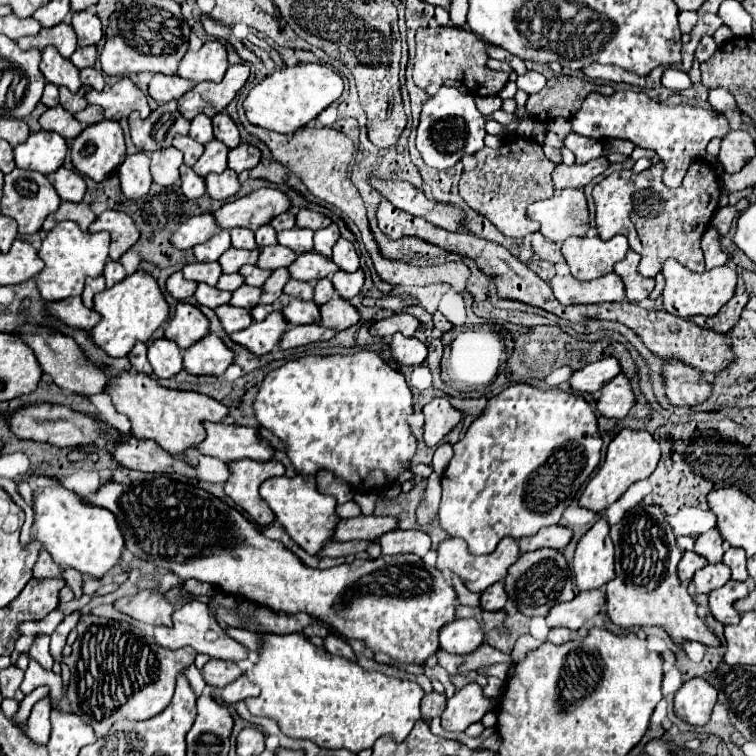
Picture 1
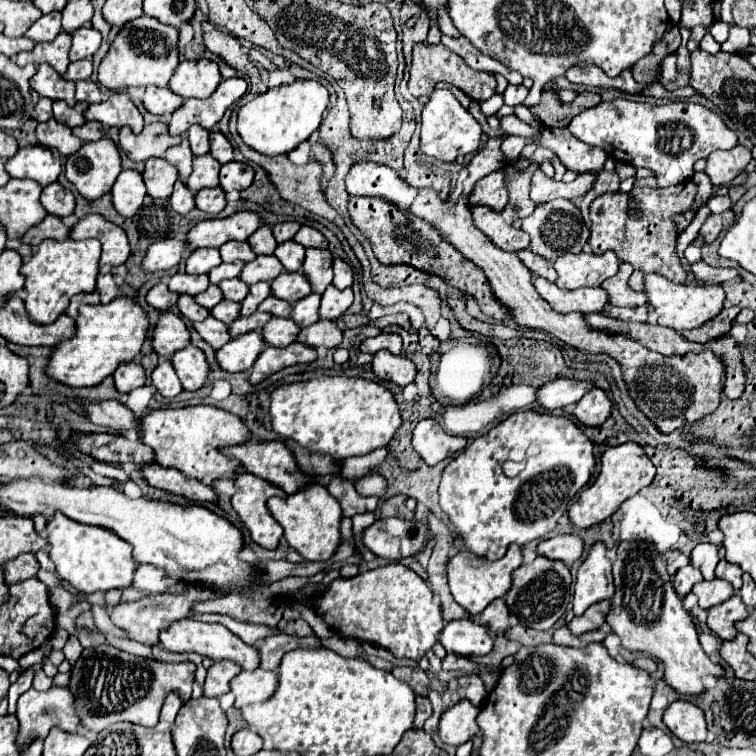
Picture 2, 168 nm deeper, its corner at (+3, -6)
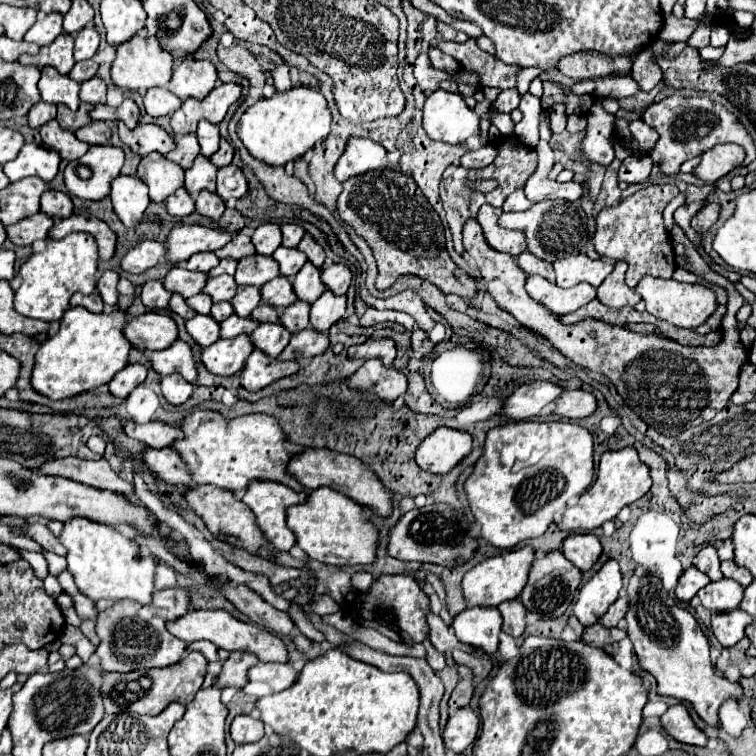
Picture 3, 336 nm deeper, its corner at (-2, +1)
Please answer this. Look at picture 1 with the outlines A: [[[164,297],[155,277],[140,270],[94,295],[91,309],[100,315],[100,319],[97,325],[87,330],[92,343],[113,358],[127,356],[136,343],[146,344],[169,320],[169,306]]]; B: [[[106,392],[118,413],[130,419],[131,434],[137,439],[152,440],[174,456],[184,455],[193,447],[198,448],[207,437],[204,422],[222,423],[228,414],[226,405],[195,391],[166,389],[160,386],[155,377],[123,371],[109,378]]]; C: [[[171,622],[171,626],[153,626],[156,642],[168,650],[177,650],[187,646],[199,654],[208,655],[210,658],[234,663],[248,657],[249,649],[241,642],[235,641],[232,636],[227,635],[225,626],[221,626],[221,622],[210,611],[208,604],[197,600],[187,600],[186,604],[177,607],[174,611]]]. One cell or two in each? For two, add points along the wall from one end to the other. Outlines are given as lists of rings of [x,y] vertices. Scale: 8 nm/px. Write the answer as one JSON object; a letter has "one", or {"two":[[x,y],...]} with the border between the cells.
{"A":"one","B":"one","C":"one"}

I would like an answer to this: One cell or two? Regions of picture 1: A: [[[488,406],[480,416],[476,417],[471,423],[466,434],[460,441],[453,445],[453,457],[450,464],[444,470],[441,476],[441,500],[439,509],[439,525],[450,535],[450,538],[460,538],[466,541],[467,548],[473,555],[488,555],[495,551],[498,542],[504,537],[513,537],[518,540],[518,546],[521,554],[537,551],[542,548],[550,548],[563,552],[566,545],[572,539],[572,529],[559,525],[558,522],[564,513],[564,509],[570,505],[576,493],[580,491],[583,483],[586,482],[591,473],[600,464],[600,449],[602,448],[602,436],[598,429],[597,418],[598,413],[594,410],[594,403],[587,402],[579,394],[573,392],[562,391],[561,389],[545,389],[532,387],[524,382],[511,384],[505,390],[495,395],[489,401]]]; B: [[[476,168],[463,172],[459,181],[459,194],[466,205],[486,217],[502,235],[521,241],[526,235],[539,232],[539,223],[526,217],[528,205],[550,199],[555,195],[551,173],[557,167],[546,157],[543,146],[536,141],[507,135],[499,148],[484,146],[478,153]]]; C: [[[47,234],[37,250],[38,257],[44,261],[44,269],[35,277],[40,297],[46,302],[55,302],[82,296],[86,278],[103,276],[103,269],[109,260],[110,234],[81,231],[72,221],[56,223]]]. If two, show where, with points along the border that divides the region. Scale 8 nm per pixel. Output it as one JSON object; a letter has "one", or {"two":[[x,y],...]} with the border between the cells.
{"A":{"two":[[557,524],[542,527],[534,534],[524,536],[518,540]]},"B":"one","C":"one"}

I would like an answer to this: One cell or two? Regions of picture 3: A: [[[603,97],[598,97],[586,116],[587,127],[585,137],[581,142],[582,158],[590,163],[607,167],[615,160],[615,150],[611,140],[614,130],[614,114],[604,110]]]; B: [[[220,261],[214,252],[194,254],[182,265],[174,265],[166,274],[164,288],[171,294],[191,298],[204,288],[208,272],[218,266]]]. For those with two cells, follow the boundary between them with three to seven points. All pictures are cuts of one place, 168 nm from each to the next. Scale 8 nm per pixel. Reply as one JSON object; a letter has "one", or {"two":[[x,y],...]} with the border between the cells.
{"A":"one","B":{"two":[[181,265],[191,271],[202,271],[207,275]]}}

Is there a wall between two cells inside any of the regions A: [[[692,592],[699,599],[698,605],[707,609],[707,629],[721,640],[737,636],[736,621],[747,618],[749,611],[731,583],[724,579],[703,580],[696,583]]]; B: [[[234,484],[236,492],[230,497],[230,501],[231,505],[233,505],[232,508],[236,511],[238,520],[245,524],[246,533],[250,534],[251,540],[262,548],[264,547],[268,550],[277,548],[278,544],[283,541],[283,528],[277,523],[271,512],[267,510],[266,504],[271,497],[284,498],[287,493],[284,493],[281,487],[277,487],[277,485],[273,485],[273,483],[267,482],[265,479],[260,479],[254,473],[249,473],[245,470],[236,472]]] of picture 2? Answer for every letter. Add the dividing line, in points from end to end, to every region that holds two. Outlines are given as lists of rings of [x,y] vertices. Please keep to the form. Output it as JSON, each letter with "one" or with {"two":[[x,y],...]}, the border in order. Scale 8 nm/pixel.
{"A":{"two":[[736,593],[721,602],[707,609]]},"B":"one"}

